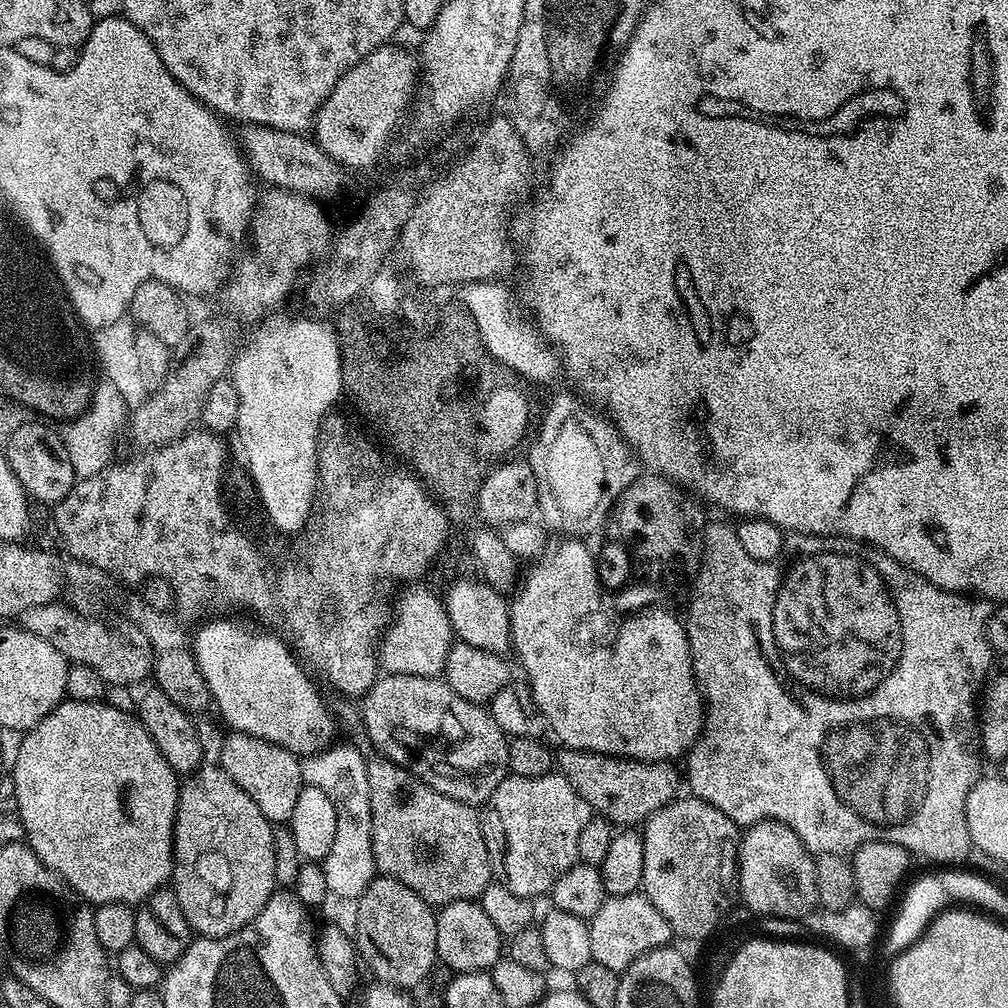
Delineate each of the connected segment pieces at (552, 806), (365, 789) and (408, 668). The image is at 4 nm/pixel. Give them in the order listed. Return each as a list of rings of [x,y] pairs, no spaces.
[[[509,774],[496,787],[494,794],[490,794],[490,798],[482,806],[479,818],[495,875],[506,887],[514,890],[514,894],[537,898],[543,892],[544,895],[551,893],[554,882],[558,882],[558,878],[580,860],[578,834],[582,834],[582,826],[586,826],[586,822],[594,818],[594,813],[586,798],[582,798],[582,794],[578,794],[578,790],[574,790],[574,786],[570,786],[564,776],[549,774],[526,778]]]
[[[344,744],[333,746],[327,752],[315,752],[300,760],[300,779],[307,786],[318,786],[326,798],[334,802],[338,826],[330,854],[322,861],[326,886],[333,897],[341,896],[355,901],[366,890],[372,877],[377,875],[376,859],[372,853],[372,819],[370,818],[370,782],[368,760],[356,748]]]
[[[416,588],[401,598],[397,608],[395,605],[394,615],[380,642],[378,664],[388,674],[439,677],[453,643],[452,623],[443,599],[428,588]]]

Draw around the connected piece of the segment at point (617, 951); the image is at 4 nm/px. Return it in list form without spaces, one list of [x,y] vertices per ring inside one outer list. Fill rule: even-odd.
[[[631,892],[625,896],[605,895],[598,914],[594,914],[594,918],[588,921],[588,929],[593,961],[618,974],[625,972],[635,960],[642,958],[642,954],[671,945],[674,940],[670,922],[666,922],[666,918],[662,918],[662,914],[649,902],[648,897],[640,892]]]

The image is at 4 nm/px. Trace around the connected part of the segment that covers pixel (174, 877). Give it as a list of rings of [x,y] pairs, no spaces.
[[[205,763],[203,766],[191,773],[180,785],[180,797],[176,807],[176,821],[174,822],[174,834],[172,835],[172,874],[170,877],[170,887],[178,898],[178,906],[182,906],[182,914],[186,914],[186,922],[193,933],[200,938],[215,938],[217,936],[229,936],[242,926],[246,926],[255,916],[260,913],[262,906],[271,898],[272,893],[277,891],[276,875],[274,874],[274,825],[272,821],[266,819],[262,810],[254,806],[254,801],[230,774],[226,774],[215,763]]]

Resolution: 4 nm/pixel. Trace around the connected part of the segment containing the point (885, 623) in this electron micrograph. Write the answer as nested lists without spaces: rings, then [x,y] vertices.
[[[709,523],[705,527],[704,555],[700,558],[700,571],[696,573],[692,586],[686,627],[692,669],[700,683],[706,709],[704,729],[686,756],[686,788],[692,791],[689,793],[695,799],[722,810],[722,814],[726,814],[726,818],[733,820],[737,826],[751,826],[764,820],[785,824],[798,834],[813,854],[851,854],[862,844],[881,840],[902,846],[913,857],[933,860],[936,866],[956,866],[959,860],[967,858],[973,846],[966,826],[966,798],[982,776],[978,697],[989,679],[988,671],[994,659],[986,638],[986,622],[992,613],[993,601],[942,590],[886,553],[861,540],[848,540],[845,536],[788,534],[778,558],[758,562],[742,550],[731,523]]]

